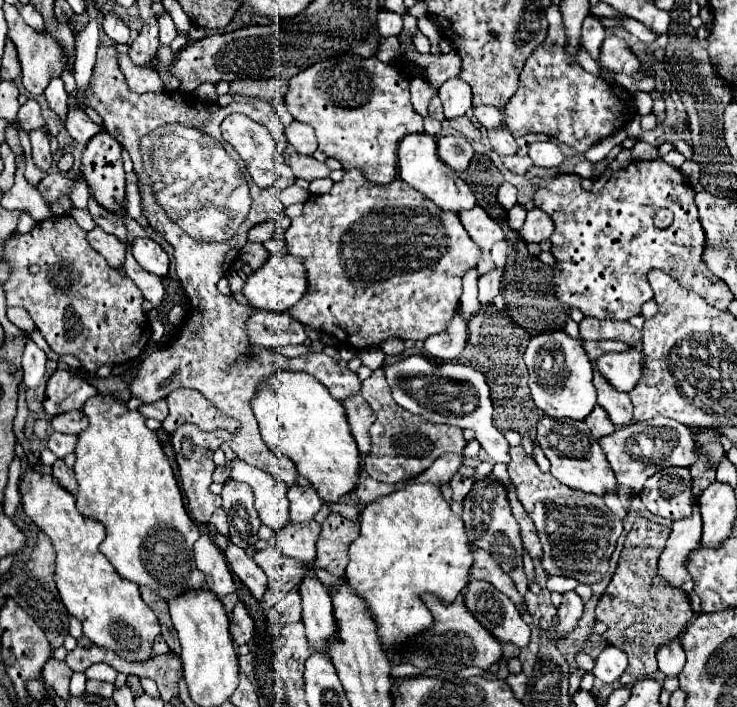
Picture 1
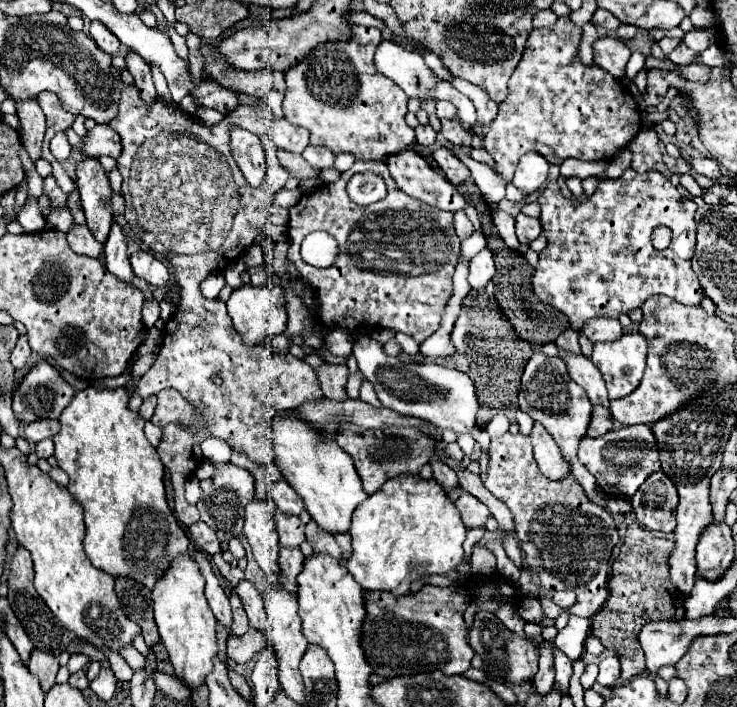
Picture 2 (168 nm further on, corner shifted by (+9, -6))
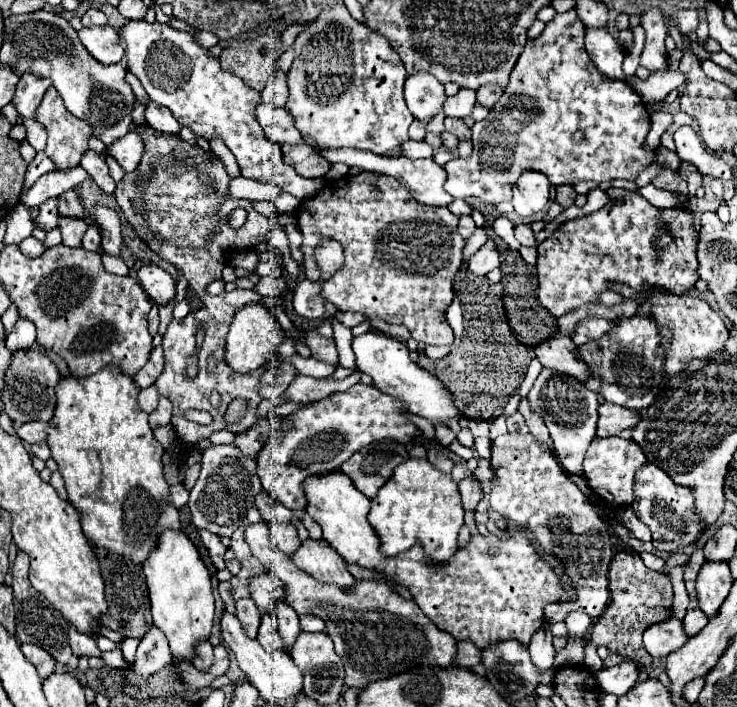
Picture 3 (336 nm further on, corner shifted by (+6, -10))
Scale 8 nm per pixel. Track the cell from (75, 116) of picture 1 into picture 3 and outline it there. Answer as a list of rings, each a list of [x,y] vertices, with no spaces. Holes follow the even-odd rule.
[[[129,132],[123,138],[117,138],[111,146],[109,146],[109,154],[119,162],[119,166],[125,172],[133,172],[141,160],[141,138],[137,138],[137,132]]]

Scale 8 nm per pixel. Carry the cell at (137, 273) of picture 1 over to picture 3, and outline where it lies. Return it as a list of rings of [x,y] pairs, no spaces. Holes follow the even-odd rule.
[[[97,206],[89,212],[89,220],[97,222],[101,228],[101,246],[103,252],[109,256],[121,256],[123,236],[121,236],[121,220],[119,214],[111,208]]]

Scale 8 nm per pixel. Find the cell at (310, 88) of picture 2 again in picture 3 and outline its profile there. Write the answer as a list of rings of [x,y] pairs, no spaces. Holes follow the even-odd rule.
[[[335,4],[297,36],[293,48],[297,50],[297,58],[287,74],[289,98],[285,108],[293,116],[297,130],[325,148],[359,148],[373,154],[391,154],[409,140],[407,128],[413,122],[413,114],[403,100],[407,72],[401,58],[397,58],[381,34],[351,18],[343,4]]]

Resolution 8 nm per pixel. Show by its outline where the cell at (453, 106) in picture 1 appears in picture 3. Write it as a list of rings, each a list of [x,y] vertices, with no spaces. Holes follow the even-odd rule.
[[[461,88],[457,96],[451,96],[445,100],[443,104],[443,112],[445,116],[453,116],[453,118],[465,118],[471,114],[475,106],[475,92]]]

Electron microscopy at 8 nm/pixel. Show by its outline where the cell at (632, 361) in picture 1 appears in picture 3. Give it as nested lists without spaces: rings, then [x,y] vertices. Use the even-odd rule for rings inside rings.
[[[635,314],[631,318],[617,320],[617,326],[609,334],[605,334],[605,338],[599,338],[589,346],[581,346],[579,354],[591,366],[591,374],[599,374],[603,378],[601,394],[607,402],[639,410],[653,404],[655,392],[661,382],[663,354],[661,338],[657,338],[657,328],[653,326],[653,320],[649,316]]]

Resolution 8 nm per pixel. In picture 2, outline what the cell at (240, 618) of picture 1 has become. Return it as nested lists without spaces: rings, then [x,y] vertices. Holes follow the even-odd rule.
[[[236,592],[230,594],[230,604],[232,604],[232,612],[234,612],[232,634],[234,636],[244,636],[250,630],[250,626],[248,626],[248,616],[244,612],[244,606],[242,606],[242,602],[240,602],[240,598],[238,598]]]

